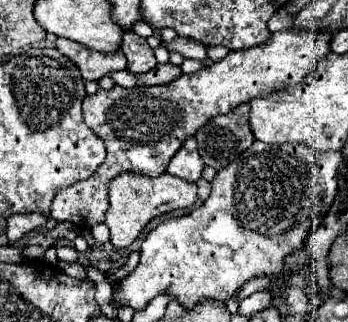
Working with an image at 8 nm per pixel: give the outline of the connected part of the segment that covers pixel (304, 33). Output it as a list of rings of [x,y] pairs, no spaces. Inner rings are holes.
[[[288,28],[288,30],[274,32],[272,38],[264,42],[262,46],[228,52],[226,58],[214,62],[212,66],[200,68],[194,74],[182,74],[178,80],[166,86],[136,86],[136,88],[114,86],[112,90],[98,90],[94,96],[86,96],[82,102],[84,120],[96,134],[100,134],[100,138],[104,140],[108,148],[108,156],[88,180],[76,182],[68,188],[60,188],[56,192],[52,208],[50,208],[50,216],[56,222],[72,222],[76,228],[92,228],[104,222],[104,214],[108,210],[108,182],[112,178],[116,178],[120,172],[160,176],[162,172],[166,172],[170,158],[178,152],[182,142],[188,136],[196,134],[196,130],[202,128],[210,118],[218,114],[228,114],[230,110],[234,110],[236,106],[244,102],[280,92],[286,86],[294,86],[296,82],[302,82],[316,68],[318,60],[330,52],[330,40],[332,36],[322,30]]]

